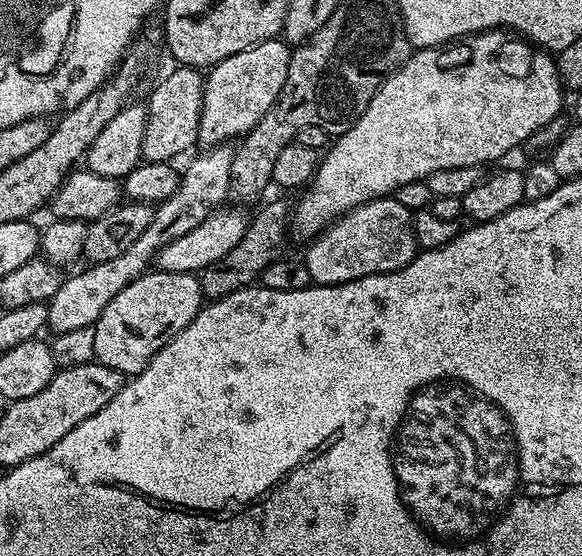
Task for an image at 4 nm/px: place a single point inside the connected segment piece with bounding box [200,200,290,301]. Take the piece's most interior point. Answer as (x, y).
(268, 229)

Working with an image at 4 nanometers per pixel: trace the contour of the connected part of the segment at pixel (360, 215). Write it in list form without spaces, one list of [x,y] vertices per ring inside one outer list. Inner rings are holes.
[[[381,198],[359,204],[353,212],[341,216],[307,245],[302,253],[313,285],[345,284],[370,274],[402,270],[418,255],[412,218],[414,212],[395,198]]]

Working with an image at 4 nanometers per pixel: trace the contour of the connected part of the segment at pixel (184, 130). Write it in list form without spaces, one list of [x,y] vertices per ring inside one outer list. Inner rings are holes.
[[[183,66],[173,67],[173,72],[165,80],[156,84],[156,89],[146,99],[148,110],[148,133],[144,135],[143,159],[147,163],[172,162],[175,156],[183,152],[191,153],[192,147],[197,147],[200,138],[200,115],[202,114],[202,102],[204,101],[204,76],[197,69],[185,68]]]

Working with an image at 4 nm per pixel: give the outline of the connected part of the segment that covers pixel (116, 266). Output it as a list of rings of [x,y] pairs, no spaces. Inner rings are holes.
[[[212,146],[204,150],[201,156],[193,155],[193,160],[185,166],[184,172],[182,168],[179,173],[174,194],[155,205],[150,226],[142,230],[141,236],[123,254],[118,254],[118,258],[110,258],[110,262],[88,264],[81,272],[76,272],[73,276],[65,275],[61,279],[58,290],[47,301],[47,327],[52,328],[53,333],[93,327],[112,299],[120,291],[126,290],[130,282],[134,282],[153,267],[162,246],[170,246],[170,242],[182,238],[182,234],[190,234],[194,226],[206,222],[206,218],[210,218],[223,205],[220,203],[229,199],[232,191],[233,153],[231,147]]]

